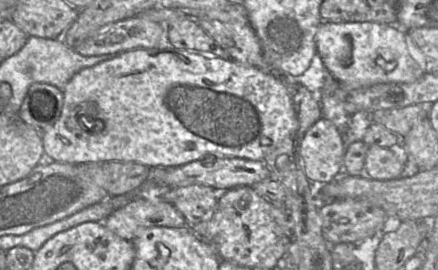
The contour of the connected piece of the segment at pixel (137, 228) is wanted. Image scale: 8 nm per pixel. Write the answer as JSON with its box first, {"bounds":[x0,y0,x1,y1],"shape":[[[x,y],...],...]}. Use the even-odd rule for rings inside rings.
{"bounds":[104,194,186,241],"shape":[[[142,194],[114,210],[104,225],[117,236],[133,241],[148,228],[186,226],[184,216],[159,194]]]}

